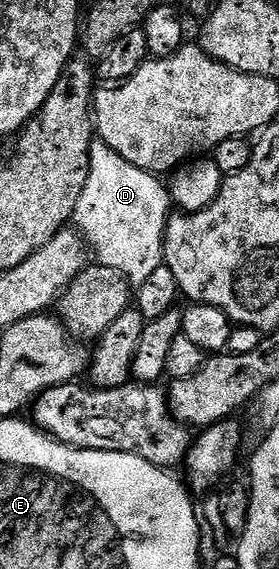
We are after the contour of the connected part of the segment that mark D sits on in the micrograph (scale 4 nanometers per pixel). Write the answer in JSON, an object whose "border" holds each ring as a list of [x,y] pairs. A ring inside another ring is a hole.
{"border":[[[94,140],[89,149],[89,174],[83,195],[73,212],[72,224],[81,234],[88,252],[95,256],[96,264],[111,267],[129,280],[130,286],[144,283],[165,260],[165,223],[171,216],[171,202],[166,182],[158,174],[148,173],[135,163],[127,163],[123,155],[111,151],[101,140]]]}

